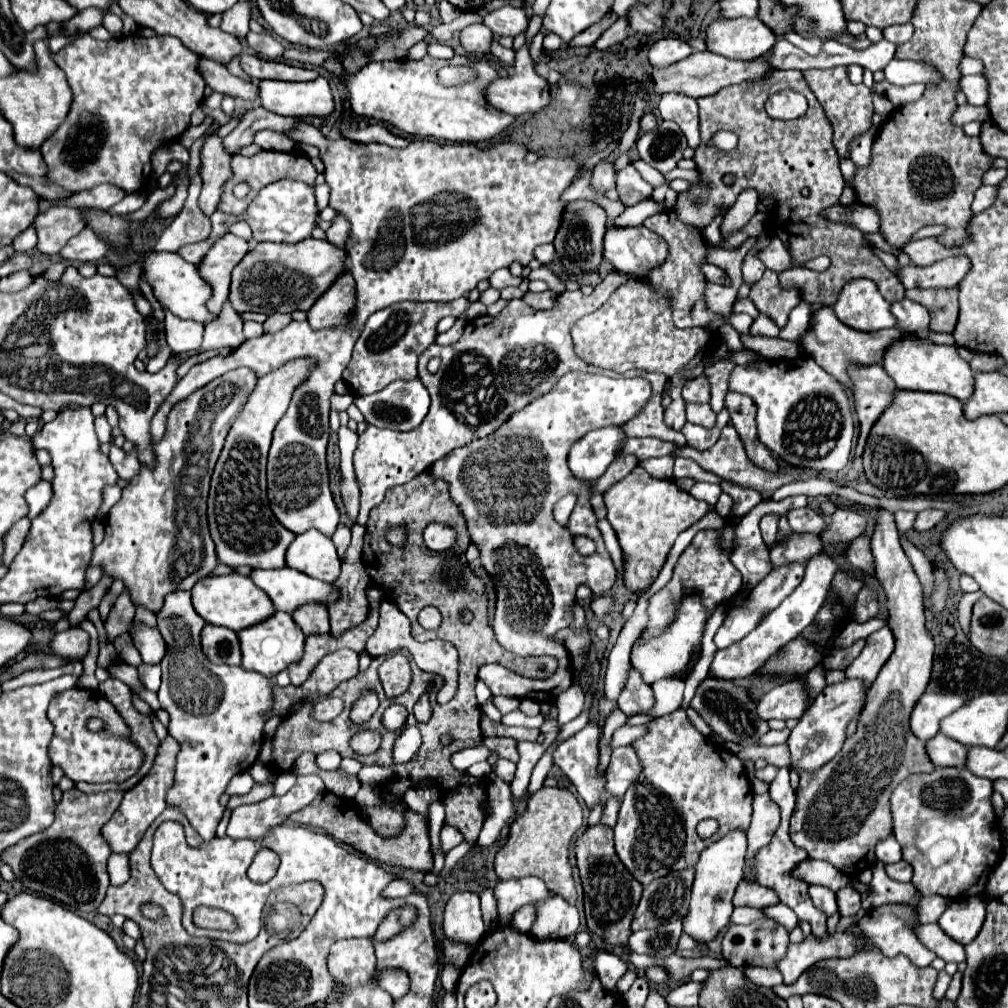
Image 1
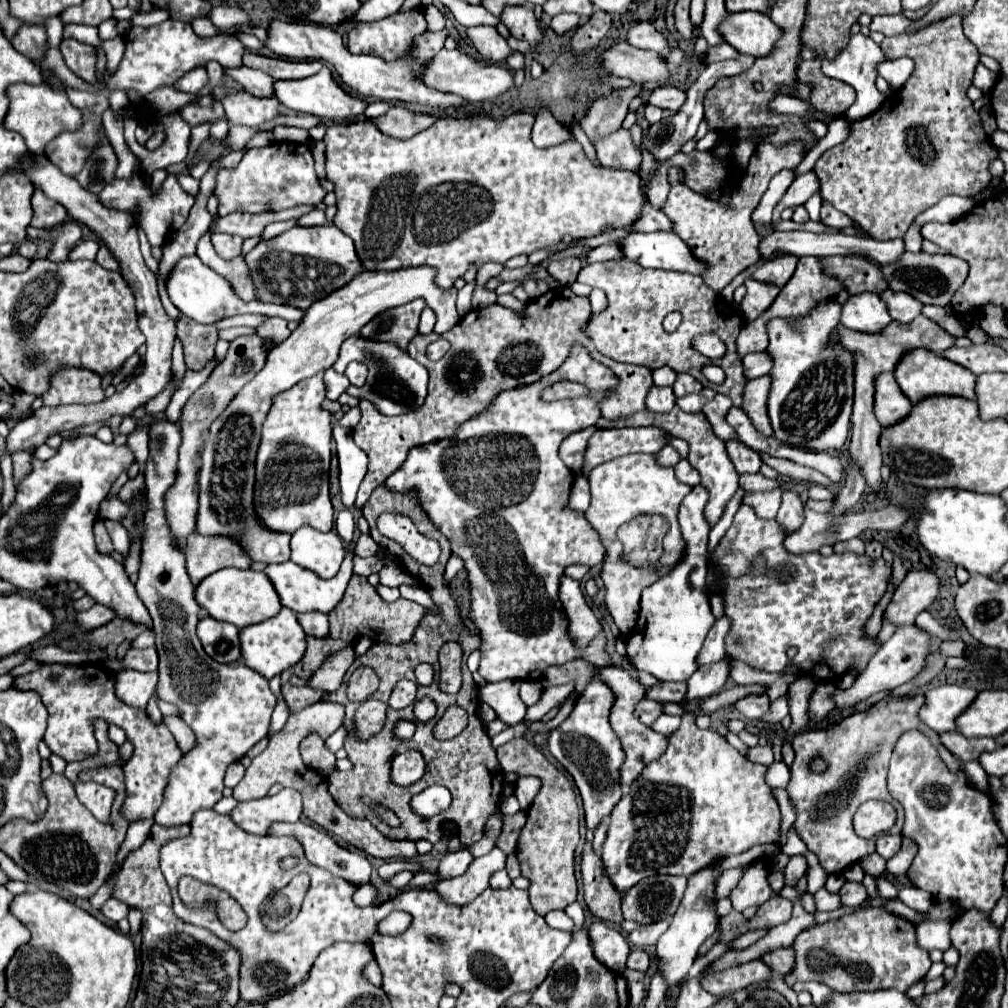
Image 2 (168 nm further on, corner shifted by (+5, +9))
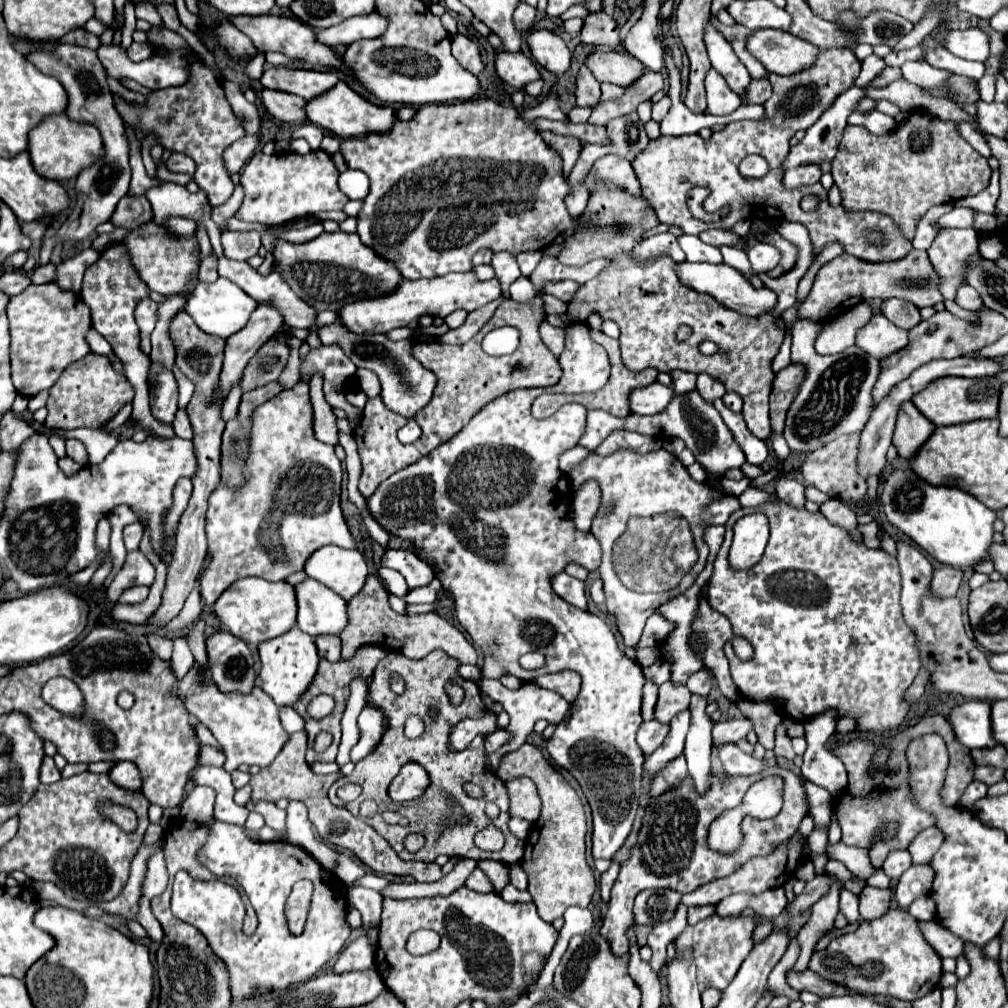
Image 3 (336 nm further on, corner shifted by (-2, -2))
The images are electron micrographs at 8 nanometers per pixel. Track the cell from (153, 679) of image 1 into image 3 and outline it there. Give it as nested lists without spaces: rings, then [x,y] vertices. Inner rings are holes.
[[[153,632],[153,634],[149,634],[149,646],[153,648],[153,652],[155,652],[159,658],[163,658],[163,660],[169,660],[169,658],[171,658],[171,650],[173,650],[171,638]]]

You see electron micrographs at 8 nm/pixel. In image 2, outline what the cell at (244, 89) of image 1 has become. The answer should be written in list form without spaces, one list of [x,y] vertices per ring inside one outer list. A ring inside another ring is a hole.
[[[236,67],[236,69],[224,69],[224,75],[232,77],[236,83],[240,83],[244,87],[244,91],[248,91],[250,95],[256,97],[272,97],[274,95],[274,79],[270,75],[266,75],[264,71],[252,69],[252,67]]]

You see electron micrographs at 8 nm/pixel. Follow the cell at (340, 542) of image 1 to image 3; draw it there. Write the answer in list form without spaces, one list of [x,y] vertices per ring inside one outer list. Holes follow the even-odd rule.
[[[381,566],[381,568],[379,568],[379,576],[381,576],[381,582],[385,584],[385,588],[387,588],[391,594],[395,594],[395,596],[399,596],[399,598],[407,596],[409,586],[407,586],[405,578],[403,578],[397,570],[391,570],[391,568]]]

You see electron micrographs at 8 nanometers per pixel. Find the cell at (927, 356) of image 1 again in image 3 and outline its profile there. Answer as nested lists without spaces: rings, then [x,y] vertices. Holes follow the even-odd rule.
[[[945,376],[945,378],[933,380],[923,392],[919,392],[913,398],[913,404],[935,426],[951,426],[951,424],[963,424],[963,422],[973,422],[981,418],[997,418],[999,394],[1001,394],[1001,382],[997,378],[971,380],[971,378]]]

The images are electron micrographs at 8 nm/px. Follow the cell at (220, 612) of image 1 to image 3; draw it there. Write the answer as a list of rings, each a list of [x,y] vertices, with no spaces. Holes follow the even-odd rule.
[[[241,578],[229,586],[213,606],[227,632],[233,632],[247,644],[277,638],[297,624],[297,598],[289,582],[269,582],[263,578]]]

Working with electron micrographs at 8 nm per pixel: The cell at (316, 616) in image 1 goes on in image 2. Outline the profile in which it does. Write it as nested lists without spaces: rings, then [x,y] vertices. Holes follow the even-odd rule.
[[[310,611],[306,615],[296,615],[296,619],[306,631],[306,635],[314,635],[314,637],[328,635],[328,615],[322,615],[322,611]]]

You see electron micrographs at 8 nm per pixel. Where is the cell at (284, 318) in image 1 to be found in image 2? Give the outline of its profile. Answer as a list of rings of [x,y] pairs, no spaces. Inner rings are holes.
[[[268,317],[262,325],[256,327],[256,333],[260,337],[272,339],[274,343],[282,343],[290,335],[290,329],[288,329],[288,321],[286,319],[282,319],[282,317]]]

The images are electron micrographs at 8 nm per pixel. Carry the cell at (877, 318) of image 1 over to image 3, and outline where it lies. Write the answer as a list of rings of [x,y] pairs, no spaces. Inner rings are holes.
[[[875,314],[865,328],[857,332],[855,344],[875,356],[877,360],[889,358],[889,354],[895,354],[897,350],[905,348],[907,330],[897,328],[893,322],[889,322],[883,314]]]

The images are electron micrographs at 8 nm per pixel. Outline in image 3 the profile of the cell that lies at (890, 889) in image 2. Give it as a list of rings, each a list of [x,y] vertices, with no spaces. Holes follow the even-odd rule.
[[[919,922],[923,936],[927,938],[927,942],[931,942],[933,950],[937,952],[939,958],[965,958],[965,942],[961,942],[961,938],[949,934],[949,930],[945,930],[939,922]]]

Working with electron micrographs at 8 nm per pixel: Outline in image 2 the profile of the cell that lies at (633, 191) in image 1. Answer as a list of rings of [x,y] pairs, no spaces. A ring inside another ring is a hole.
[[[618,129],[614,135],[596,143],[598,161],[604,167],[618,167],[624,171],[634,171],[638,175],[638,167],[642,165],[642,155],[634,149],[630,131]]]

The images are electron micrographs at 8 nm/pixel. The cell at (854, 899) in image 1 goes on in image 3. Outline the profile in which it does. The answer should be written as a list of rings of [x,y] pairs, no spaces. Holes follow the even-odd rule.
[[[865,886],[861,896],[859,896],[859,912],[863,920],[875,920],[887,914],[891,908],[891,888],[873,888]]]

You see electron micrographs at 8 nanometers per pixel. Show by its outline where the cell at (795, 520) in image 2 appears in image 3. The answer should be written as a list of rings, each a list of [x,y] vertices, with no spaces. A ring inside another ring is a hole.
[[[789,476],[777,478],[775,494],[777,494],[781,500],[785,500],[785,502],[797,506],[797,508],[801,508],[801,506],[805,504],[805,494],[803,494],[803,492],[805,492],[805,486],[803,486],[799,480],[789,478]]]

